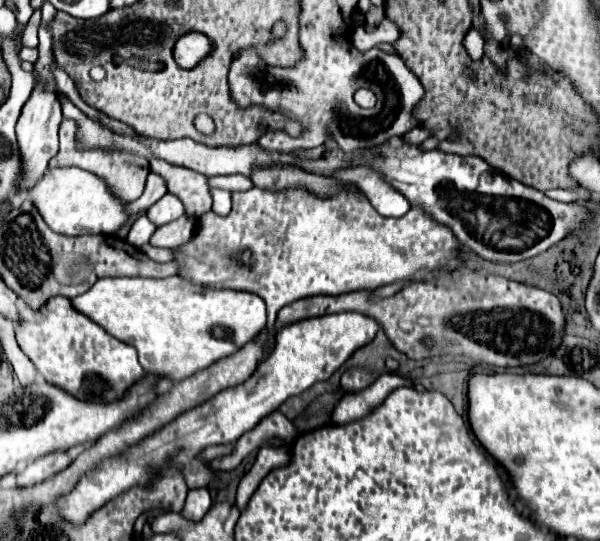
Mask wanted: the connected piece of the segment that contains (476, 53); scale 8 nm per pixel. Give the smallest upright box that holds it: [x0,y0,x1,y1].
[464,29,486,59]

